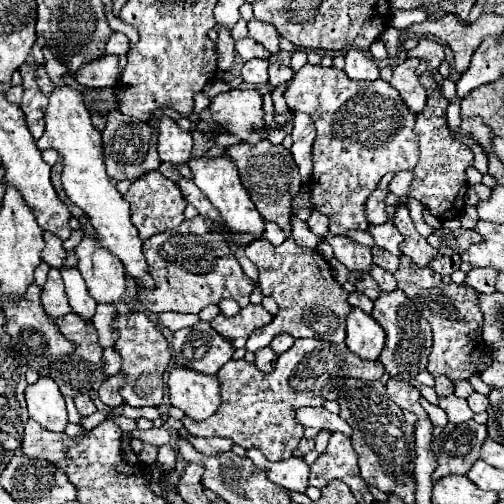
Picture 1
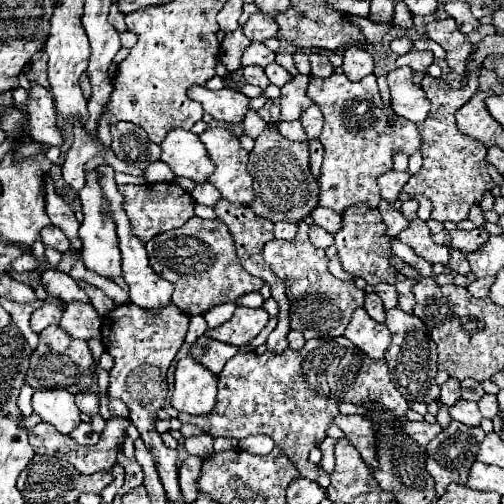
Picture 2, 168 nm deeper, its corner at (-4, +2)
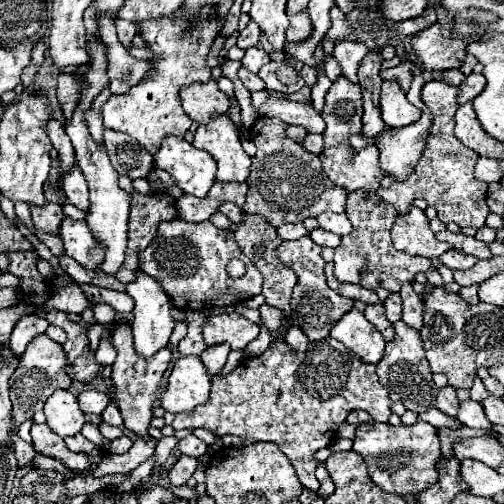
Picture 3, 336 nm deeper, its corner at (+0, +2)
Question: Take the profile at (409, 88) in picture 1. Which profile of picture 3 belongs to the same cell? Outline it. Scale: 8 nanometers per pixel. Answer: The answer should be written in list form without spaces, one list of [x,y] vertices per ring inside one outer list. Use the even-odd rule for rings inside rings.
[[[384,82],[382,84],[382,94],[380,94],[380,114],[386,126],[398,128],[412,124],[420,118],[420,110],[408,102],[406,94],[398,86],[398,82]]]

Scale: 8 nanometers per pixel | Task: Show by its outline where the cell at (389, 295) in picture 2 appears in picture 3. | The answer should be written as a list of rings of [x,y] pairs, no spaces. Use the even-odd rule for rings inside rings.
[[[390,294],[386,300],[384,300],[384,308],[386,308],[386,316],[388,320],[394,324],[402,318],[402,300],[398,294]]]

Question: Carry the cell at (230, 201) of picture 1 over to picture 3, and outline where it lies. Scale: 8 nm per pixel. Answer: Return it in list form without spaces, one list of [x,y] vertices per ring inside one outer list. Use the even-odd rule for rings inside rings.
[[[220,114],[216,118],[212,118],[208,124],[200,124],[196,134],[194,134],[194,146],[200,150],[206,150],[214,156],[214,160],[218,162],[218,172],[216,178],[220,182],[244,182],[250,174],[250,158],[246,156],[246,152],[240,146],[240,134],[234,126],[234,122],[226,116]]]

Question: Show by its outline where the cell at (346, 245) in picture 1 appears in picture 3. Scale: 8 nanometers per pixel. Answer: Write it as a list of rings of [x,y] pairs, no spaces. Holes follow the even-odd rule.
[[[356,190],[348,194],[346,216],[352,222],[352,232],[342,238],[340,246],[334,250],[334,276],[338,282],[350,282],[364,286],[368,290],[386,288],[390,292],[400,292],[404,282],[414,282],[418,272],[428,272],[432,262],[424,256],[408,256],[394,250],[390,242],[390,228],[398,216],[392,204],[382,202],[374,192]]]

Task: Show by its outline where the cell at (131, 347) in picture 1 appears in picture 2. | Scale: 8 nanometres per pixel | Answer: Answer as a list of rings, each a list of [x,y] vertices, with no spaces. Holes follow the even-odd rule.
[[[132,302],[116,306],[112,312],[104,316],[104,322],[102,322],[102,342],[106,346],[106,352],[114,358],[114,368],[110,370],[108,396],[120,398],[128,406],[130,420],[138,428],[140,438],[144,440],[146,448],[154,456],[160,480],[164,484],[164,490],[170,502],[176,502],[182,498],[180,486],[178,486],[178,452],[164,446],[154,426],[154,420],[156,420],[158,408],[162,408],[162,404],[166,402],[166,396],[168,396],[166,372],[184,342],[188,322],[190,322],[190,316],[184,314],[174,304],[164,306],[164,310],[160,310],[160,318],[152,322],[152,318],[148,318],[148,310],[138,310]]]

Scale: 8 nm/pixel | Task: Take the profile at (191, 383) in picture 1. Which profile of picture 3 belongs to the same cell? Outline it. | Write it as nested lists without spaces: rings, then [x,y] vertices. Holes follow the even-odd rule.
[[[182,356],[174,362],[174,368],[168,378],[168,386],[164,394],[160,396],[160,406],[166,412],[178,414],[178,412],[192,412],[198,404],[204,404],[210,394],[210,376],[204,370],[204,364],[200,362],[198,356]]]

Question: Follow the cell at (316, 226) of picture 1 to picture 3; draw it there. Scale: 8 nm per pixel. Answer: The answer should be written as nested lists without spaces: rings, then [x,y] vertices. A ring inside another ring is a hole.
[[[324,212],[324,214],[318,216],[318,222],[320,222],[320,228],[324,228],[328,232],[334,232],[338,236],[346,236],[352,230],[352,224],[350,224],[350,220],[348,220],[346,214]]]

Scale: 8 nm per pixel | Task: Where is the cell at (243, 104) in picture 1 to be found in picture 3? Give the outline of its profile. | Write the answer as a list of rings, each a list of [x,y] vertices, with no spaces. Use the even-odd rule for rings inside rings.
[[[216,80],[206,84],[192,84],[180,90],[180,100],[184,112],[198,124],[210,122],[210,118],[218,114],[226,114],[230,102],[224,92],[218,90]]]

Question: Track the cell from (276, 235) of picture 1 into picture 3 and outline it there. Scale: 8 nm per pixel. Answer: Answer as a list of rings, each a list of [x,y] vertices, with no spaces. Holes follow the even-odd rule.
[[[300,222],[300,224],[282,224],[282,226],[278,228],[278,234],[280,234],[280,238],[284,238],[284,240],[298,240],[298,238],[306,236],[308,230],[306,230],[306,226],[304,226],[302,222]]]

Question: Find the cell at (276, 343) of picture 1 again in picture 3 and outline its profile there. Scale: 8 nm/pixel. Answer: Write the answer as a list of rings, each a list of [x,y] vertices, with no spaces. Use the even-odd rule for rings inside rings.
[[[292,326],[288,332],[286,332],[286,336],[284,336],[284,340],[294,348],[294,350],[308,350],[310,348],[310,340],[308,340],[308,336],[302,332],[302,330],[298,330],[298,326]]]

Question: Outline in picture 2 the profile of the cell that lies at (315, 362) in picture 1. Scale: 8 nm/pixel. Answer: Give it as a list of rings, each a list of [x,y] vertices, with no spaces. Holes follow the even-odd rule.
[[[316,338],[306,340],[306,344],[300,350],[286,348],[282,354],[264,352],[258,356],[256,352],[240,352],[230,362],[226,362],[224,370],[218,376],[218,396],[216,406],[210,414],[204,416],[190,416],[186,412],[180,412],[178,418],[182,422],[196,424],[200,430],[210,434],[212,438],[224,436],[224,438],[236,438],[242,440],[252,434],[266,434],[270,436],[276,446],[292,458],[292,464],[298,468],[298,472],[306,478],[316,480],[316,466],[308,462],[308,452],[316,448],[326,438],[326,428],[330,426],[332,418],[338,414],[340,402],[352,402],[360,404],[364,400],[376,400],[386,410],[392,410],[398,416],[404,416],[408,412],[408,402],[402,398],[402,394],[394,388],[394,384],[388,378],[388,366],[386,360],[372,360],[362,350],[358,350],[348,338]]]

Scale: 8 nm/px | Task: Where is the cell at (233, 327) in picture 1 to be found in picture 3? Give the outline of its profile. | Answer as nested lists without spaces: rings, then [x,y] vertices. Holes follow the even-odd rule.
[[[238,312],[212,316],[204,322],[202,328],[202,336],[208,346],[228,342],[232,350],[244,350],[258,336],[258,332],[258,324],[252,324]]]

